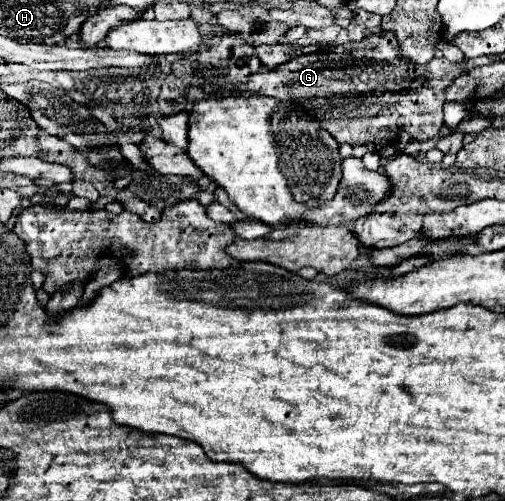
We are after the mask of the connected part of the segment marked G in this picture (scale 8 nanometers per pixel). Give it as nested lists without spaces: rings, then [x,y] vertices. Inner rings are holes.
[[[380,31],[362,41],[300,55],[282,67],[252,73],[250,79],[242,83],[242,91],[248,87],[250,91],[282,101],[314,101],[314,119],[318,119],[338,143],[350,143],[354,157],[362,157],[366,151],[380,151],[398,141],[402,131],[418,141],[436,139],[444,125],[443,91],[468,67],[474,67],[474,59],[466,59],[462,69],[444,57],[432,59],[428,65],[416,65],[400,55],[400,45],[392,31]],[[398,119],[402,119],[404,125],[396,125]]]

